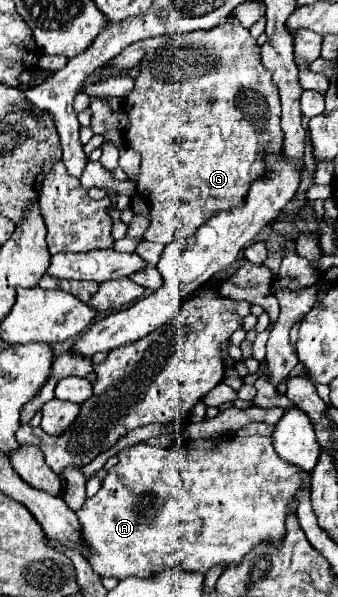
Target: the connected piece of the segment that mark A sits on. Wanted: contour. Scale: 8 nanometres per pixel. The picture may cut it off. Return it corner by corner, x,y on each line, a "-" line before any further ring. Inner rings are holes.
228,435
228,437
218,437
218,439
198,439
198,441
190,441
186,445
174,445
170,449
160,449
160,447
150,447
150,445
134,445
130,449
122,449
118,453
120,461
116,467
112,467
106,475
106,479
102,481
100,491
86,499
84,505
76,511
78,521
80,521
80,531
82,531
82,541
86,543
90,557
88,563
92,565
92,571
98,577
116,577
116,579
124,579
128,575
140,575
140,577
148,577
156,571
162,569
184,569
184,571
198,571
198,573
206,573
210,567
222,563
224,567
228,565
236,565
240,563
240,559
258,543
262,541
274,541
280,543
284,537
284,521
286,521
286,513
290,509
296,509
296,491
302,485
310,483
310,475
306,475
304,471
300,471
300,467
294,467
292,463
280,459
272,447
272,439
270,437
236,437
236,435

